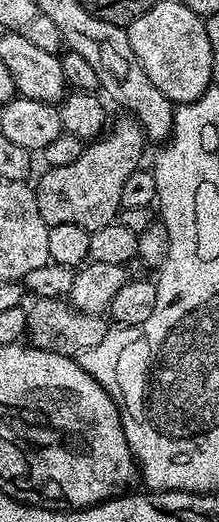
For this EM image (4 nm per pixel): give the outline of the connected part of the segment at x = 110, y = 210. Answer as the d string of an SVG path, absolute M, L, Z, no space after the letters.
M121 114L114 124L112 121L111 127L104 135L86 143L83 154L79 154L79 158L75 158L75 162L71 162L71 166L46 167L41 181L35 184L37 205L39 214L43 214L43 222L50 226L54 224L83 226L88 232L94 232L114 223L122 209L123 182L127 182L127 177L135 174L135 170L142 167L141 155L145 152L145 144L147 145L147 137L145 131L141 129L140 122L133 116Z

